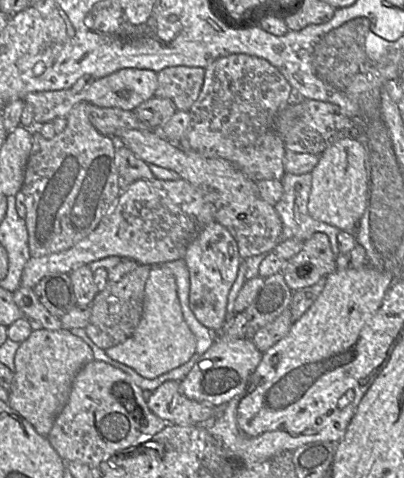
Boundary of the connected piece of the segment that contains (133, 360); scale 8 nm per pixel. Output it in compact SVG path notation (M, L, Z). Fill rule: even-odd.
M150 265L145 285L143 313L133 335L105 350L106 354L147 379L154 379L185 364L196 353L196 339L185 322L172 272L160 265Z

